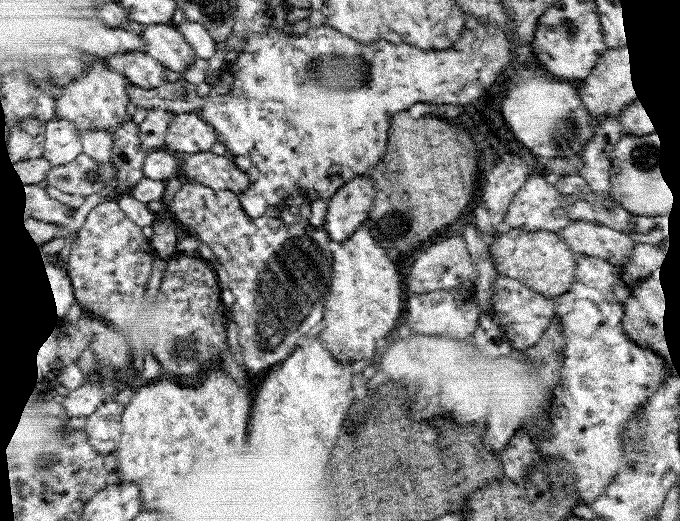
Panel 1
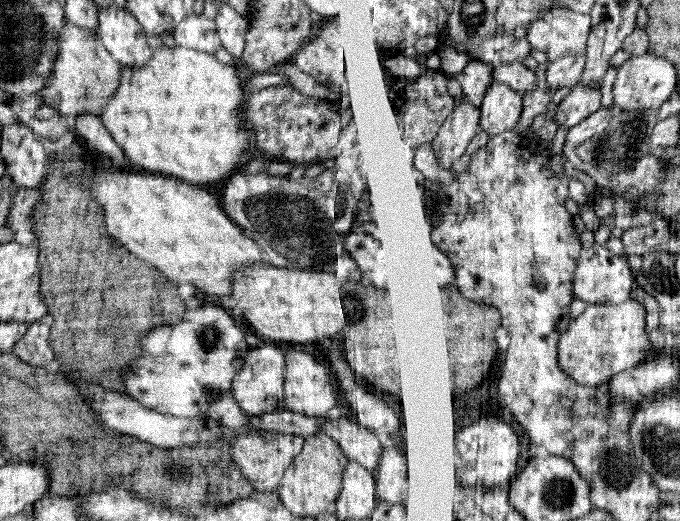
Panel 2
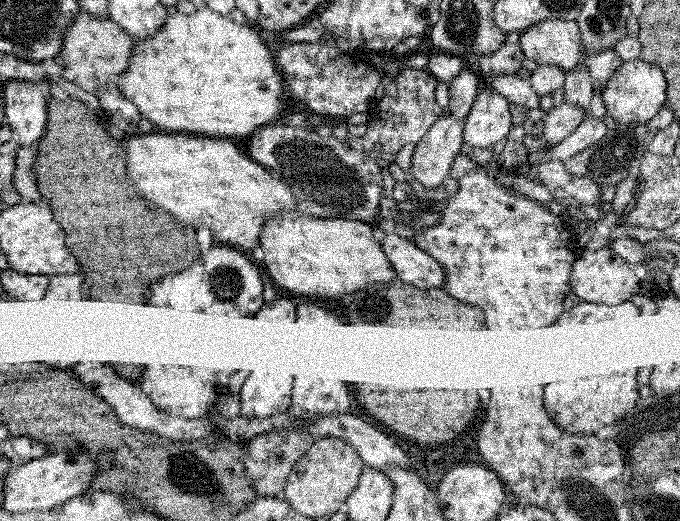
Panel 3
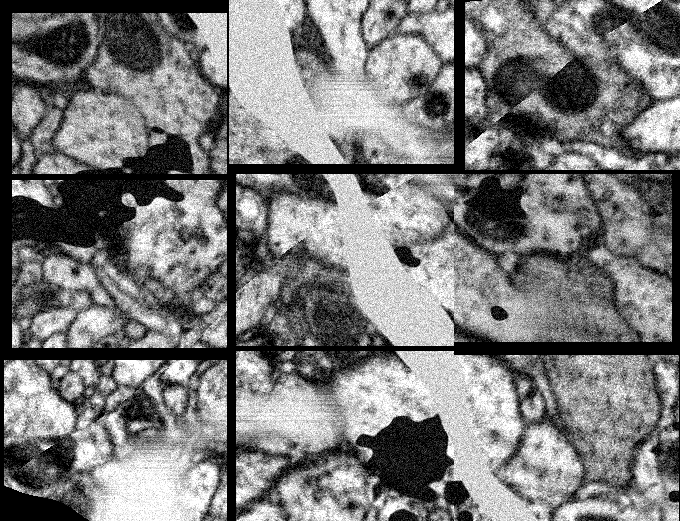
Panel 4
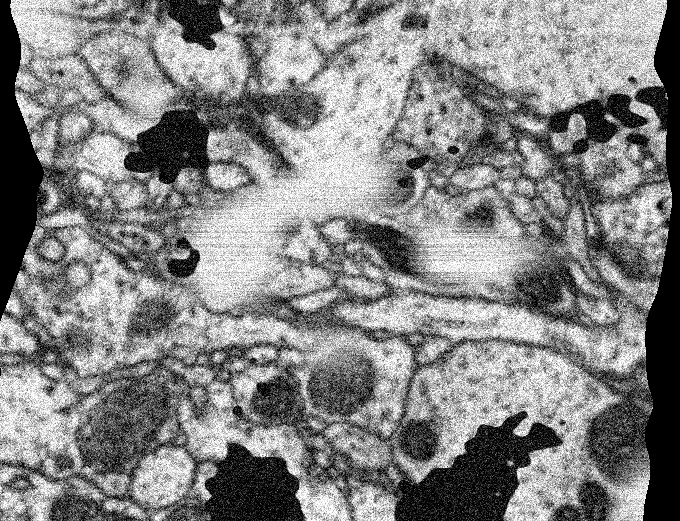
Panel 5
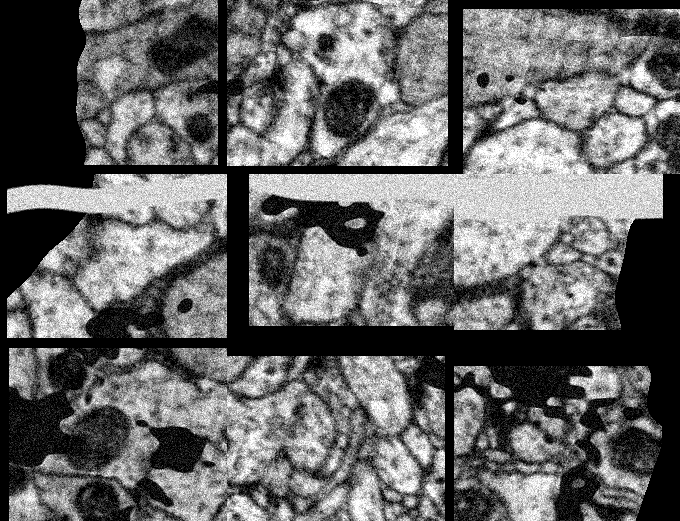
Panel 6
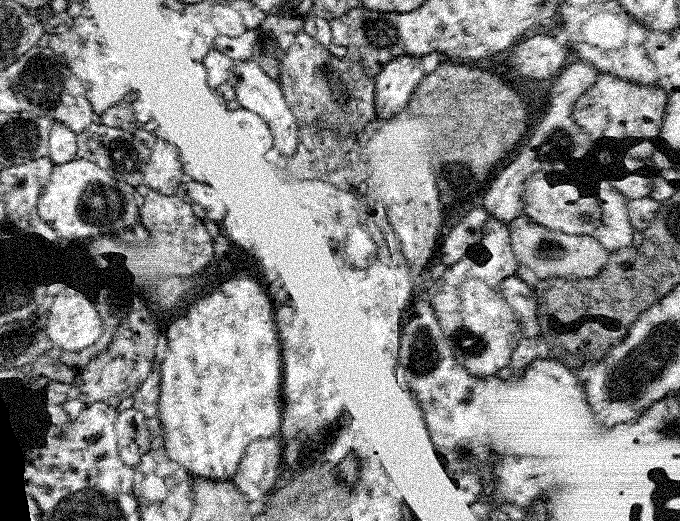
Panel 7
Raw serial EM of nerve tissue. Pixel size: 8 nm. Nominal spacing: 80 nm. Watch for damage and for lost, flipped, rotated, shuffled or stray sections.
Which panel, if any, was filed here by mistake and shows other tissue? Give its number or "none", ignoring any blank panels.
5

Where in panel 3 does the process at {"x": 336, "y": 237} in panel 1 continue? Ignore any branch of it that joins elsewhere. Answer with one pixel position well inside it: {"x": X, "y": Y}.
{"x": 414, "y": 266}

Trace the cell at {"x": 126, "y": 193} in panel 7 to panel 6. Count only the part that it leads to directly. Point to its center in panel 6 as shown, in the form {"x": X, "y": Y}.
{"x": 536, "y": 500}

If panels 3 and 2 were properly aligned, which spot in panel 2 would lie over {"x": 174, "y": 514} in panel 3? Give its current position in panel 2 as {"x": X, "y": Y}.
{"x": 162, "y": 515}

